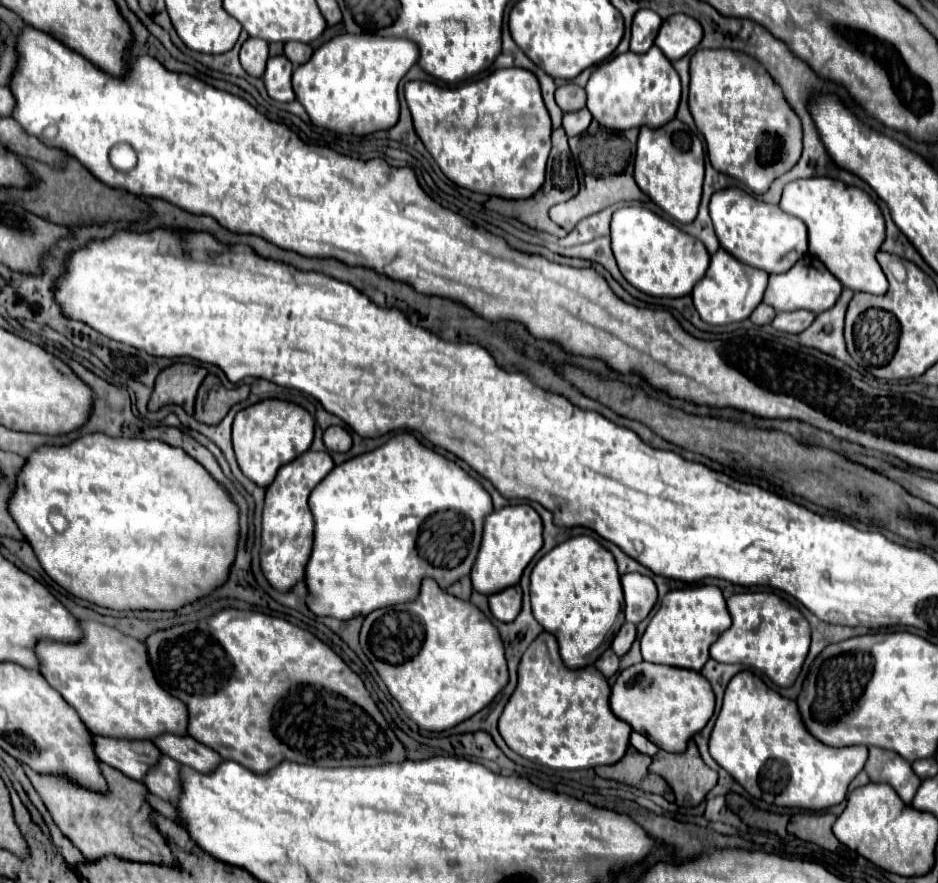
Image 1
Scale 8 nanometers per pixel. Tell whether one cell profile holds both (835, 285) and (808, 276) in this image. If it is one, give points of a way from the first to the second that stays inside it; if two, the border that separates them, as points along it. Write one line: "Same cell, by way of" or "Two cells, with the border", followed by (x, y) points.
Same cell, by way of (822, 281)

